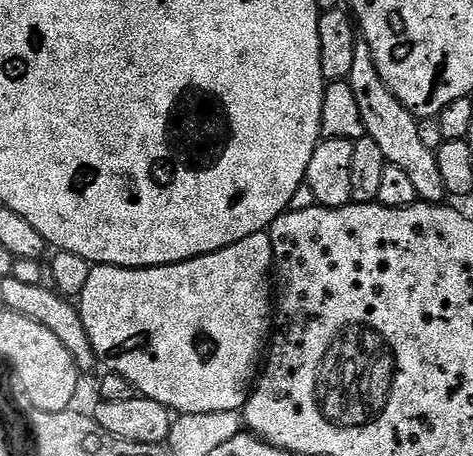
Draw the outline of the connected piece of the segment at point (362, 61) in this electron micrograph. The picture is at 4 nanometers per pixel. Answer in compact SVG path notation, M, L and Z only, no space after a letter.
M364 42L355 46L355 59L351 66L348 81L355 94L359 110L363 114L365 135L375 138L375 142L383 149L386 164L399 166L409 175L415 186L418 201L426 204L440 204L446 199L447 193L443 186L443 178L439 175L437 153L427 150L419 135L418 117L413 115L391 90L387 90L387 82L379 78L379 70L375 70L375 58L371 58L371 50Z

